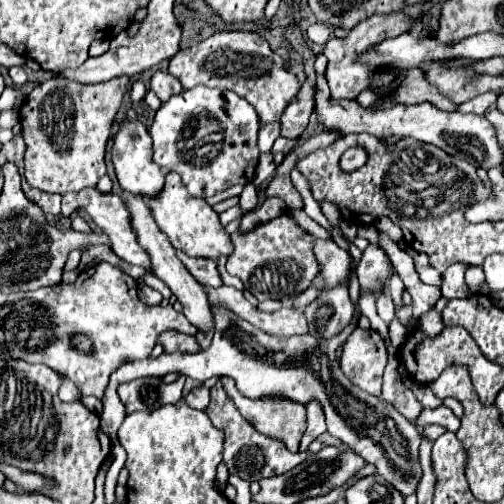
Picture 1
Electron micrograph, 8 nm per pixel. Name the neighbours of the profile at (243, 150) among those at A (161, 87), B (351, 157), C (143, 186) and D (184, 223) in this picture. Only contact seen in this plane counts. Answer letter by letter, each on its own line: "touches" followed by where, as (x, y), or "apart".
A: touches (171, 96)
B: apart
C: touches (152, 150)
D: touches (185, 186)

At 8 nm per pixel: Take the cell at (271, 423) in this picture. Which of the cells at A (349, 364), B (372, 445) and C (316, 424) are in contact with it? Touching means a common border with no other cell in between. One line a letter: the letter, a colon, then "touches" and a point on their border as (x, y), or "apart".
A: apart
B: touches (261, 398)
C: touches (305, 428)

